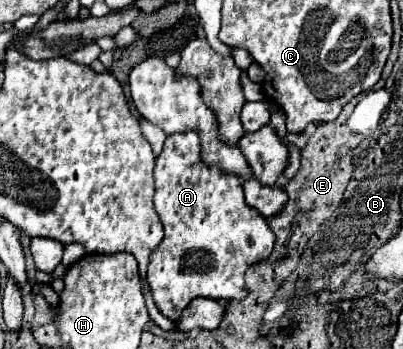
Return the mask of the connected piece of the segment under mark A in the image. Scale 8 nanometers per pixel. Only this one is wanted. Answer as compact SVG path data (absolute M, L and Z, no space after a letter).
M169 134L165 138L163 150L155 160L154 206L165 226L165 236L151 252L147 282L161 314L165 314L169 320L175 320L179 318L179 312L197 296L231 300L247 294L243 274L251 264L269 258L275 234L267 226L267 220L257 214L257 210L245 206L237 176L223 174L217 166L199 166L199 140L195 134Z

